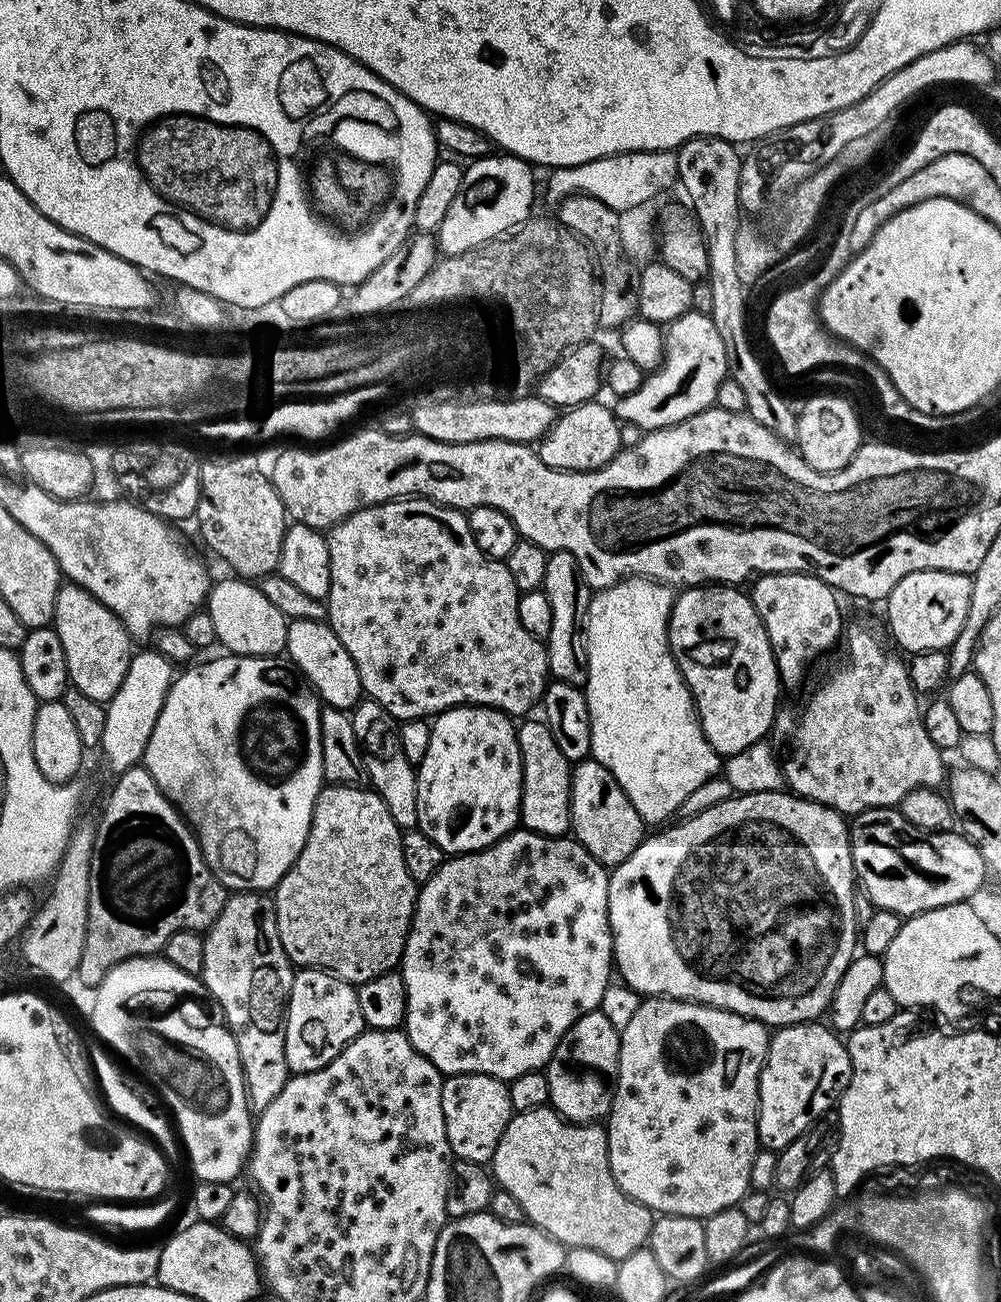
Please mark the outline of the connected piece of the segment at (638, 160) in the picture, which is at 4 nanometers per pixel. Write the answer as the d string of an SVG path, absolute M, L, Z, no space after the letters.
M669 150L667 152L620 152L616 156L607 156L586 162L577 168L558 168L551 173L548 180L548 192L556 202L564 200L572 193L584 193L600 199L608 207L612 207L616 212L630 210L632 206L641 205L647 200L655 201L659 192L664 192L673 183L677 183L676 172L677 153Z

